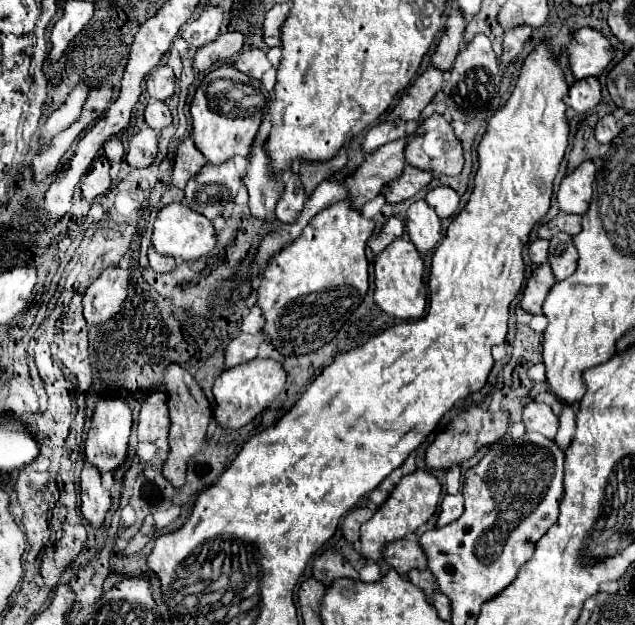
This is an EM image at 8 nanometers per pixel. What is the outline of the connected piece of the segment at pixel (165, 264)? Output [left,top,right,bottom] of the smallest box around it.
[149,248,177,274]

